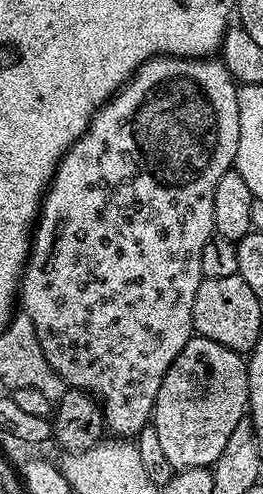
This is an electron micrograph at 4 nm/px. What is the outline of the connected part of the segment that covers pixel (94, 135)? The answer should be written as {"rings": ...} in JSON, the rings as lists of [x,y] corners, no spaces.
{"rings":[[[156,55],[150,61],[145,61],[138,69],[138,72],[98,110],[90,119],[90,125],[82,132],[82,138],[73,145],[67,153],[62,156],[62,162],[59,163],[58,169],[54,172],[54,178],[50,181],[50,188],[45,190],[42,198],[42,207],[36,217],[36,228],[30,247],[30,255],[26,258],[26,270],[22,273],[20,282],[20,305],[32,319],[32,327],[36,327],[36,339],[44,351],[44,359],[57,373],[62,376],[63,381],[71,389],[83,389],[86,393],[93,393],[98,399],[102,409],[105,428],[118,439],[137,438],[138,432],[145,425],[151,424],[154,416],[154,404],[156,395],[160,391],[160,383],[164,383],[164,375],[168,367],[172,367],[172,359],[184,351],[184,343],[188,343],[194,333],[194,324],[192,323],[192,302],[196,300],[196,287],[200,287],[202,282],[202,268],[200,267],[200,258],[204,252],[204,245],[208,243],[211,237],[215,236],[214,220],[212,219],[212,195],[216,195],[216,183],[220,183],[220,175],[224,175],[230,170],[234,163],[236,155],[236,143],[240,143],[240,109],[236,107],[236,95],[238,94],[238,85],[234,76],[229,73],[226,66],[218,59],[203,59],[201,57],[168,57],[165,55]]]}

